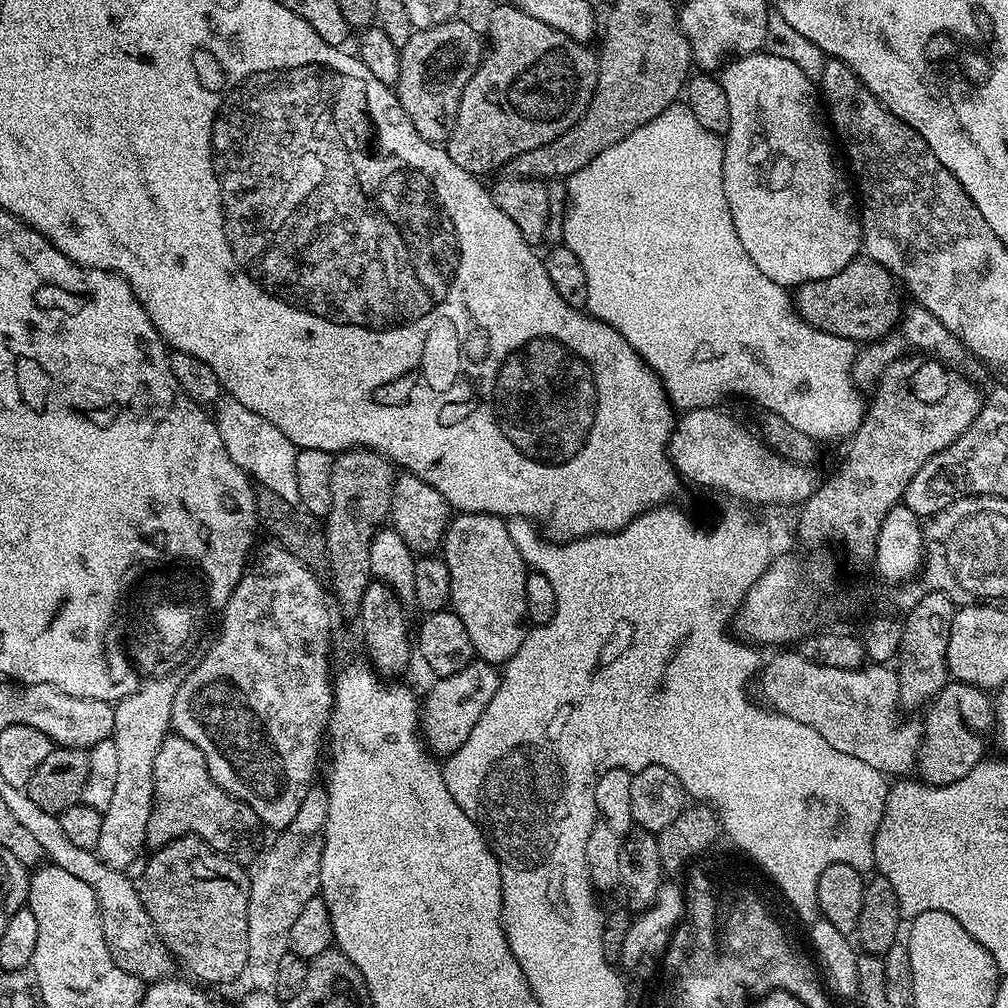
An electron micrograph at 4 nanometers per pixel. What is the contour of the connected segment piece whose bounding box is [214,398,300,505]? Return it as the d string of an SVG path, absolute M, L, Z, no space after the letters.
M224 398L215 405L214 419L218 434L222 434L222 442L226 446L226 454L234 458L234 462L248 473L257 485L269 488L279 497L295 505L300 504L298 498L298 478L294 478L294 462L297 447L262 414L254 414L254 410L246 410L242 402Z

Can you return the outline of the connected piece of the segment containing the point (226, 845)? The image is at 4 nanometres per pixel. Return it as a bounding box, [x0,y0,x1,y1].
[147,734,262,862]

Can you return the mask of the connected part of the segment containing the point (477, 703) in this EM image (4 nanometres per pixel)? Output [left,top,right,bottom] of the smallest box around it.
[420,658,501,758]

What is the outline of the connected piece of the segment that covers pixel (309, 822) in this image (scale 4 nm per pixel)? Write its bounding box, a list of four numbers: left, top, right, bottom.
[242,786,328,992]

